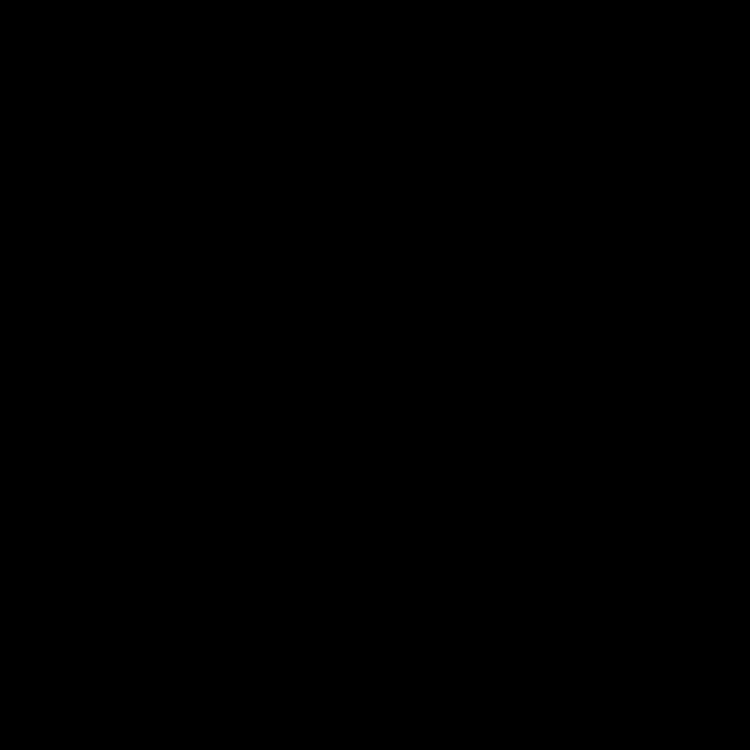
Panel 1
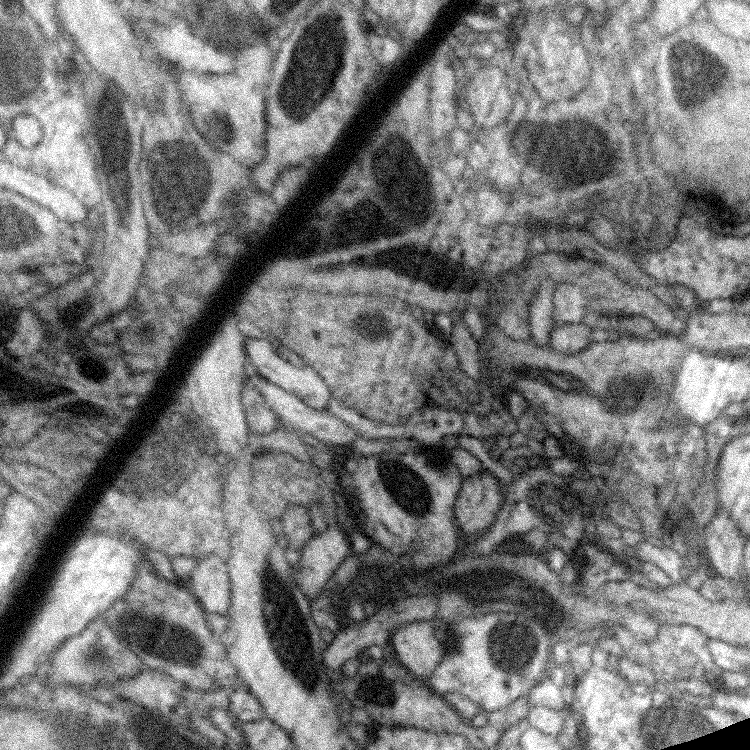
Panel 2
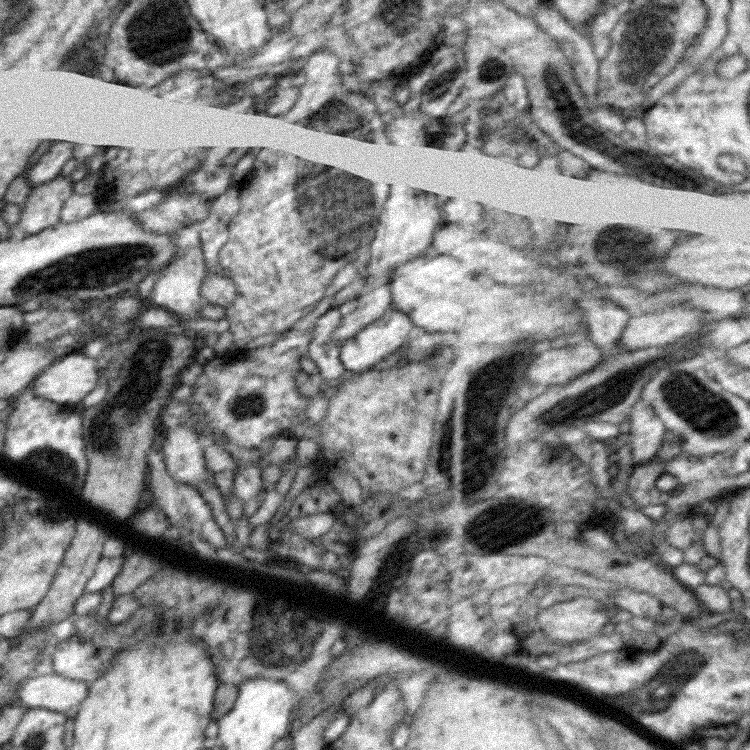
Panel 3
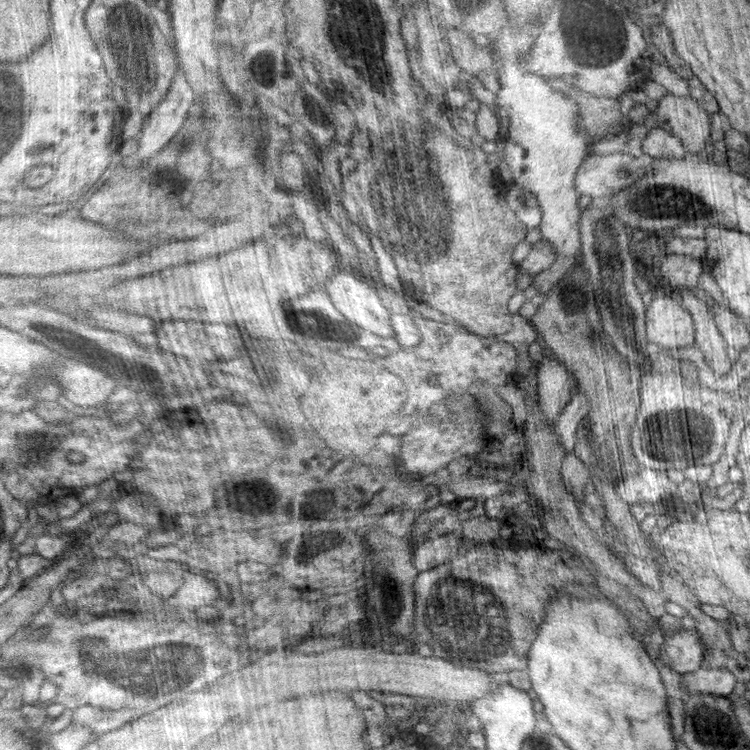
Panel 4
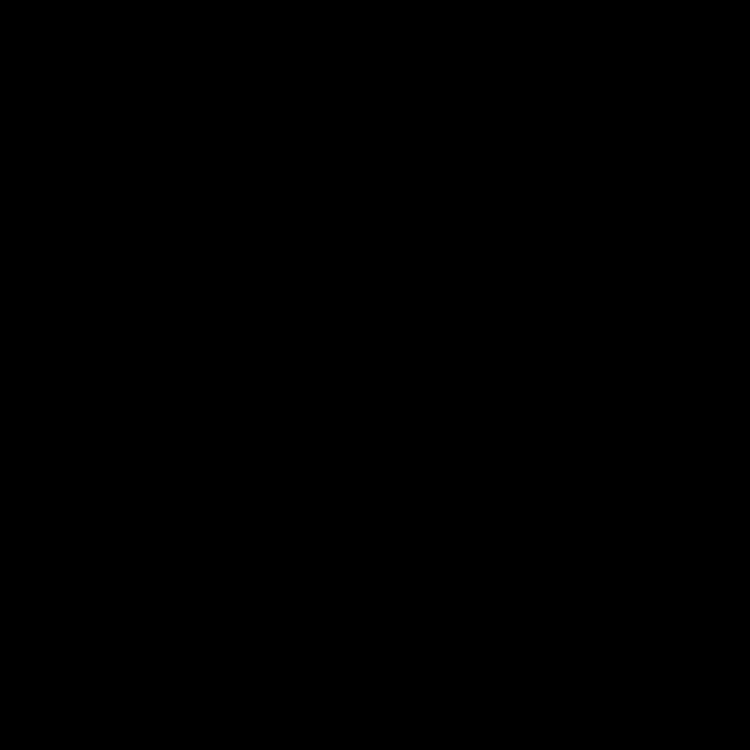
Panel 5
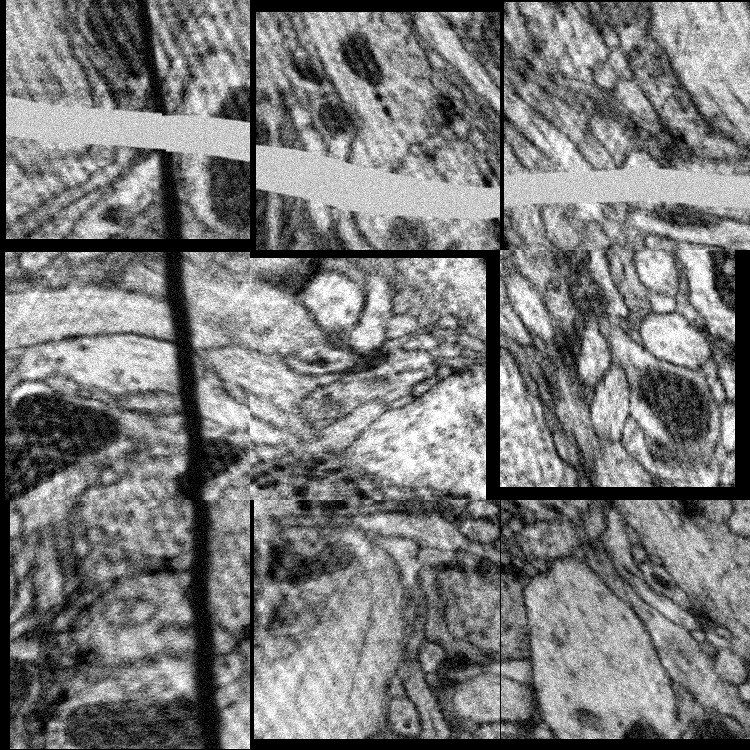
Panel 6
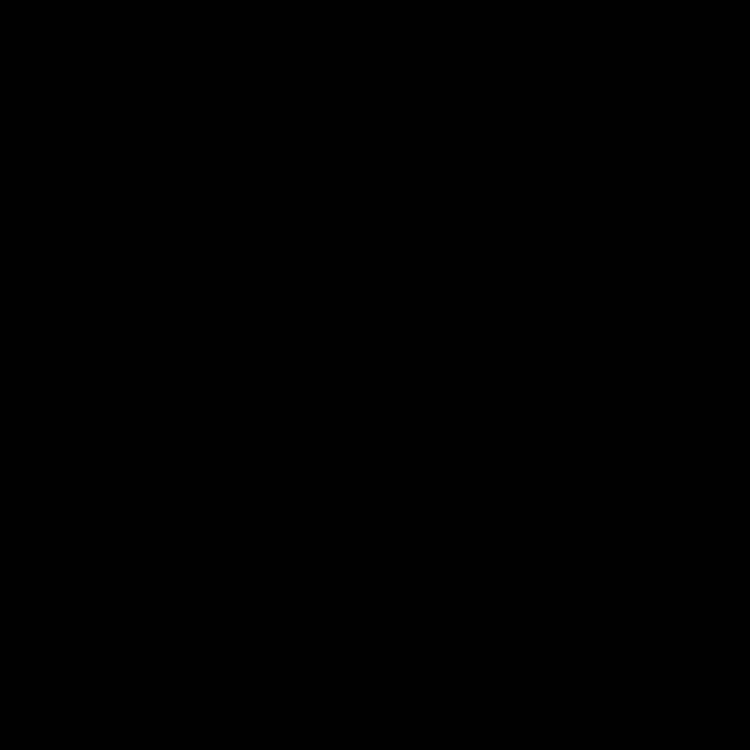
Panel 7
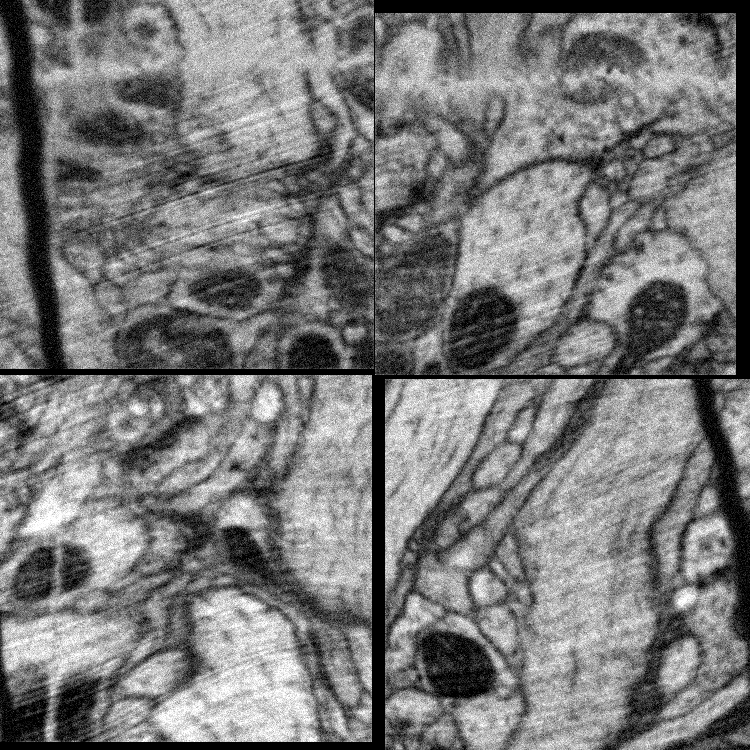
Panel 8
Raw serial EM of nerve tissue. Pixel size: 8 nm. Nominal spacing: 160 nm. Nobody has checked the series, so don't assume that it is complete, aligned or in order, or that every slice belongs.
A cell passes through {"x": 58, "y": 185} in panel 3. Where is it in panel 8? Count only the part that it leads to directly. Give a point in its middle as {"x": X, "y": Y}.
{"x": 493, "y": 468}

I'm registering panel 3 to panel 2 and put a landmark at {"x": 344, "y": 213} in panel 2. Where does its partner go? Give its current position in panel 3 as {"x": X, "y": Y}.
{"x": 493, "y": 472}

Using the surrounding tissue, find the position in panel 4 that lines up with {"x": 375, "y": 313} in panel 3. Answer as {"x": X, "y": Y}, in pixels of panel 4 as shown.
{"x": 366, "y": 300}

